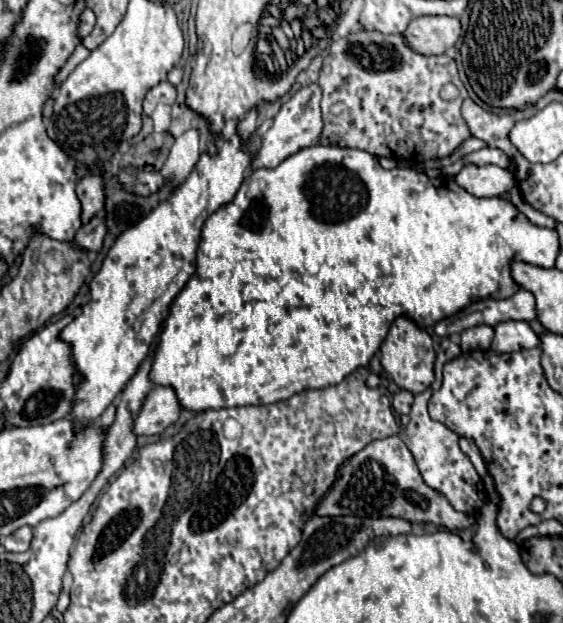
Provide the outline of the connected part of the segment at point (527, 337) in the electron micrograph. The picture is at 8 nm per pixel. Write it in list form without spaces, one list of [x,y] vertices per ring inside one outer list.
[[[500,322],[494,326],[494,342],[492,350],[502,354],[502,352],[516,352],[522,348],[534,348],[540,344],[540,338],[534,334],[528,322]]]

